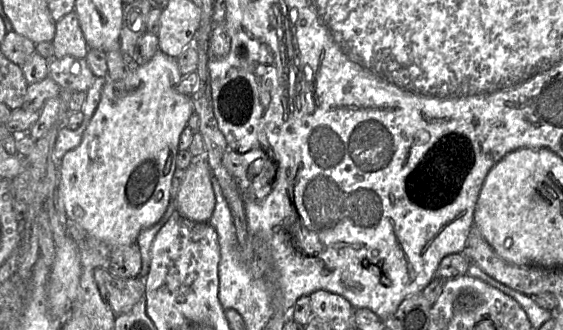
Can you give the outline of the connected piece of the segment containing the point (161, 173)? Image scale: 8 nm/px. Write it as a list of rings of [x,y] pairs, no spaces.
[[[158,50],[150,61],[144,65],[137,66],[126,78],[122,80],[110,80],[106,78],[106,83],[102,88],[99,104],[93,117],[87,126],[80,144],[68,151],[61,159],[58,172],[59,180],[57,191],[63,202],[66,216],[74,220],[87,232],[96,238],[116,245],[130,245],[136,243],[138,235],[145,229],[156,224],[164,215],[170,200],[170,187],[172,176],[176,170],[176,156],[178,144],[182,131],[186,128],[188,119],[194,113],[192,101],[189,96],[177,91],[177,86],[182,79],[176,58],[172,58]]]

